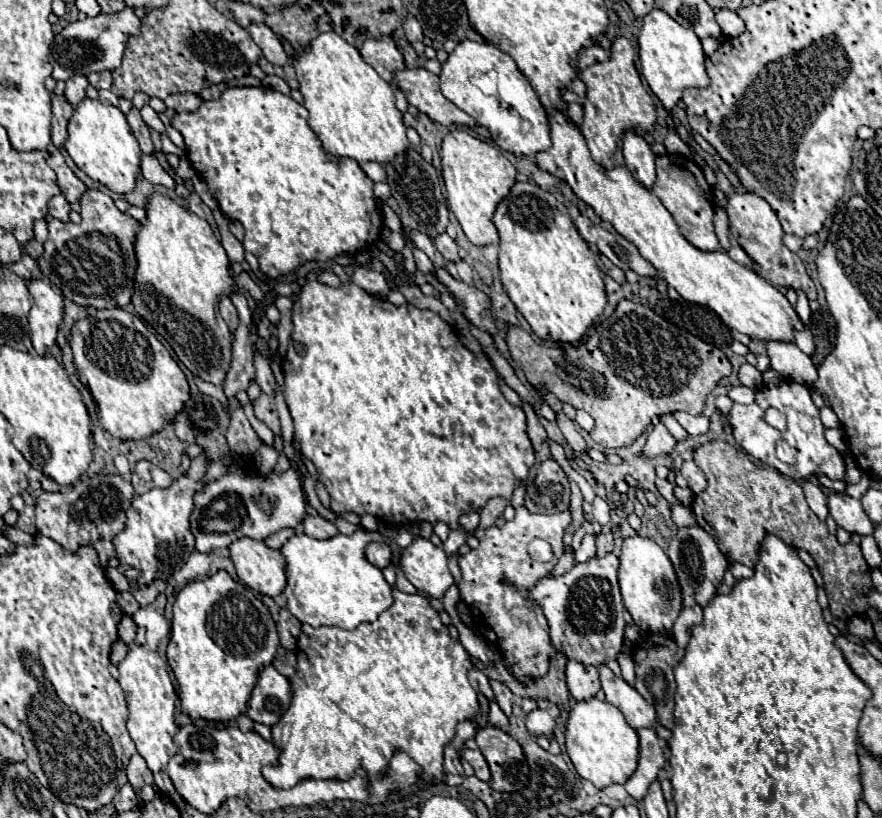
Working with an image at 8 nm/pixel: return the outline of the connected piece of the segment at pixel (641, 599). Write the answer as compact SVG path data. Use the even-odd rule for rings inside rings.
M642 536L624 538L620 548L618 582L626 610L644 632L668 634L672 630L674 620L682 610L682 592L672 562L654 540Z

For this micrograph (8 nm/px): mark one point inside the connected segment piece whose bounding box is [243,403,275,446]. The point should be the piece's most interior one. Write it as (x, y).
(264, 433)

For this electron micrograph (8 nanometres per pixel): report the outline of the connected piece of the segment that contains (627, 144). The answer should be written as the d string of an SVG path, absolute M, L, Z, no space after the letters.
M628 130L624 134L624 164L626 168L634 174L634 178L644 184L646 188L652 188L654 180L656 180L656 172L654 172L654 152L650 148L650 144L636 134L634 130Z

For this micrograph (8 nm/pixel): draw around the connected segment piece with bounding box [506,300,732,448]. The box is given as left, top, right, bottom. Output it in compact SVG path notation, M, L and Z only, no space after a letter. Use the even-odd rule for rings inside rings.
M620 300L618 306L616 306L616 310L614 310L614 314L612 314L610 318L606 318L604 322L600 322L600 324L594 328L594 332L586 338L586 342L580 342L580 344L554 344L554 342L550 342L550 344L548 344L548 342L542 342L542 340L532 338L532 336L530 336L526 330L522 330L520 326L506 326L506 344L508 344L508 350L510 350L512 360L514 360L516 366L524 372L526 382L528 382L530 386L532 386L532 384L544 384L544 388L548 388L548 392L552 392L560 402L568 402L568 404L572 404L574 408L582 408L582 410L586 410L586 412L596 420L596 426L594 426L594 430L590 432L590 434L592 434L592 440L598 442L598 444L602 444L602 446L606 446L606 448L630 446L630 444L644 432L644 428L650 426L652 418L656 418L656 416L662 416L662 414L668 414L668 412L676 412L676 410L684 410L684 412L688 412L688 414L698 414L698 416L704 414L706 396L718 386L718 382L720 382L722 378L730 376L730 372L732 372L732 364L728 362L726 354L724 354L720 348L716 348L716 346L712 346L712 344L706 344L704 340L692 336L692 334L686 332L686 330L680 330L680 328L674 326L672 322L664 320L662 316L658 316L654 310L650 310L650 308L642 306L642 304L636 304L636 302L632 302L632 300Z

